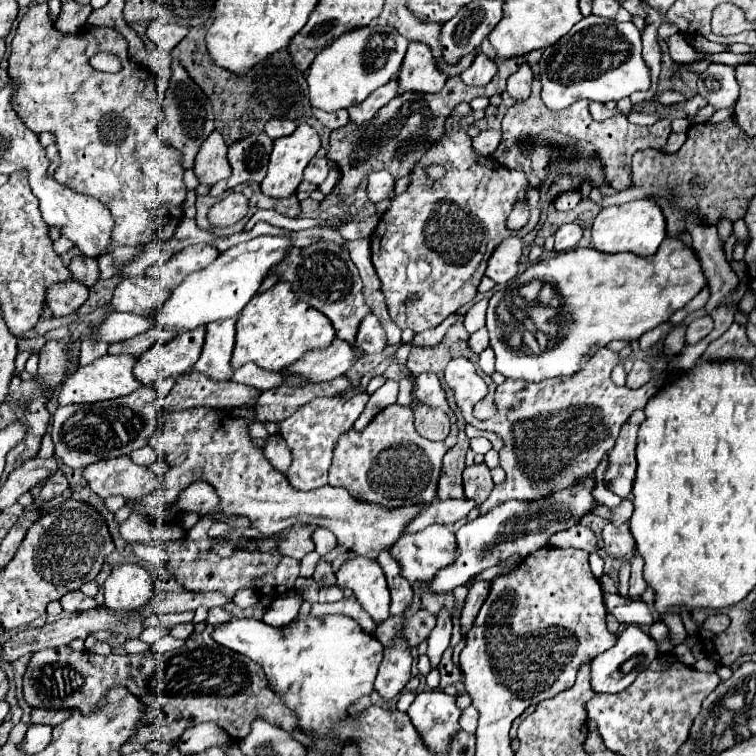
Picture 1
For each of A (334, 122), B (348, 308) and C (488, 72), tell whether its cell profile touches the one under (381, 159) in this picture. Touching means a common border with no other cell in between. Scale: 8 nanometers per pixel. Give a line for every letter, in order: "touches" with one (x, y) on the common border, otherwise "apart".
A: touches (340, 127)
B: apart
C: touches (485, 84)

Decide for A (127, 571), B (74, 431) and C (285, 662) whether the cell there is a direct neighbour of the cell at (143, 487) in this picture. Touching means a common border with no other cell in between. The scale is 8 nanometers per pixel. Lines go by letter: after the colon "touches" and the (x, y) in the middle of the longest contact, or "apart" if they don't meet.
A: apart
B: touches (105, 459)
C: apart

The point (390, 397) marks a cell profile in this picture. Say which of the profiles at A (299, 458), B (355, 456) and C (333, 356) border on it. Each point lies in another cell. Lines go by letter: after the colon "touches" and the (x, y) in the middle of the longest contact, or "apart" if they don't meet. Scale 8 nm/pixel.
A: touches (362, 411)
B: touches (373, 418)
C: apart

